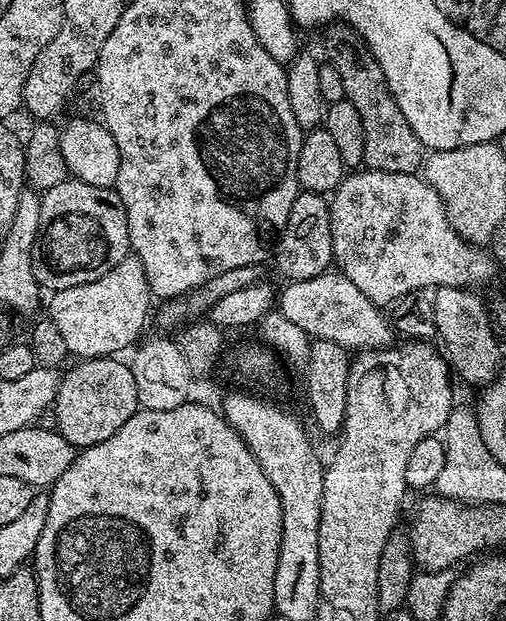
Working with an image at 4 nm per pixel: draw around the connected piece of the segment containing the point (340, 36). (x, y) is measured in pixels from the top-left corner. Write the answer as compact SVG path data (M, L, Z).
M338 22L327 27L325 32L325 59L332 66L336 66L340 79L344 82L345 100L352 102L352 106L356 106L364 122L362 164L376 172L417 173L423 167L424 149L420 138L412 134L412 126L408 126L408 118L404 118L400 106L396 106L396 98L392 98L392 90L388 90L384 70L380 70L380 62L376 62L372 50L355 28Z

